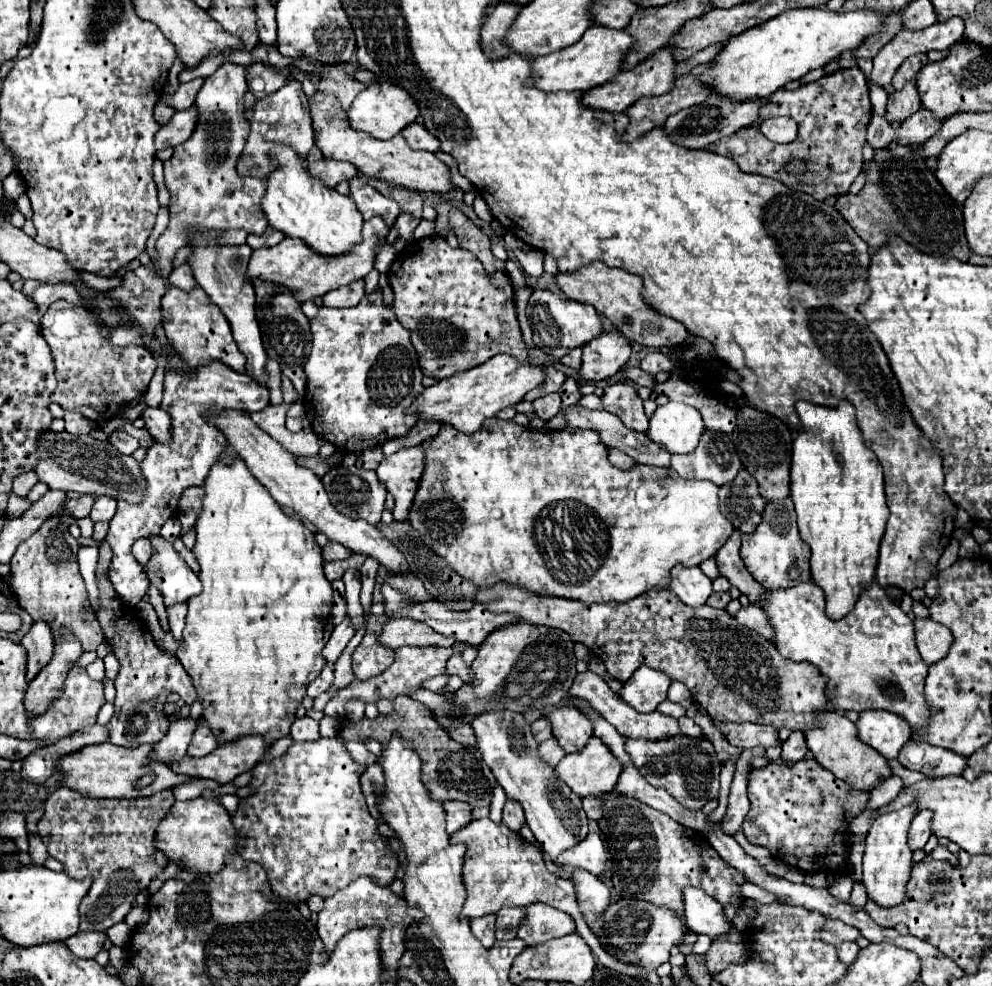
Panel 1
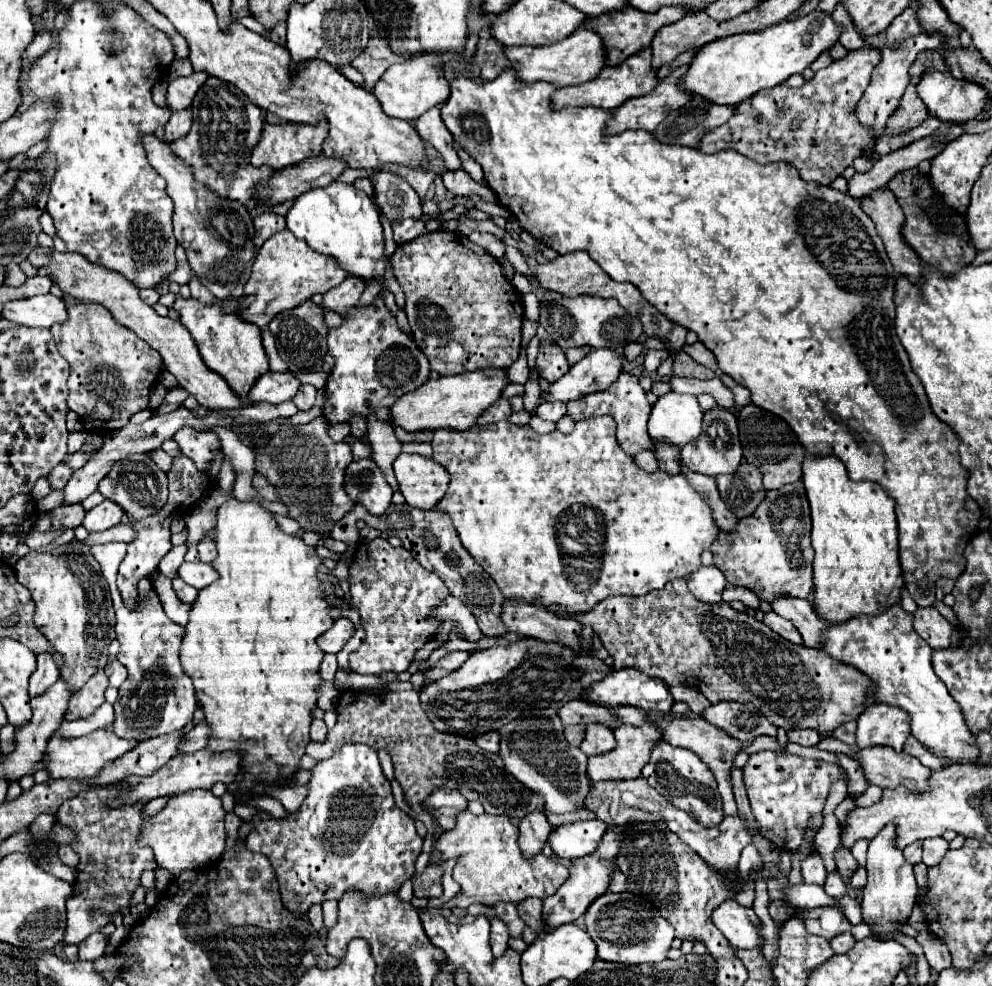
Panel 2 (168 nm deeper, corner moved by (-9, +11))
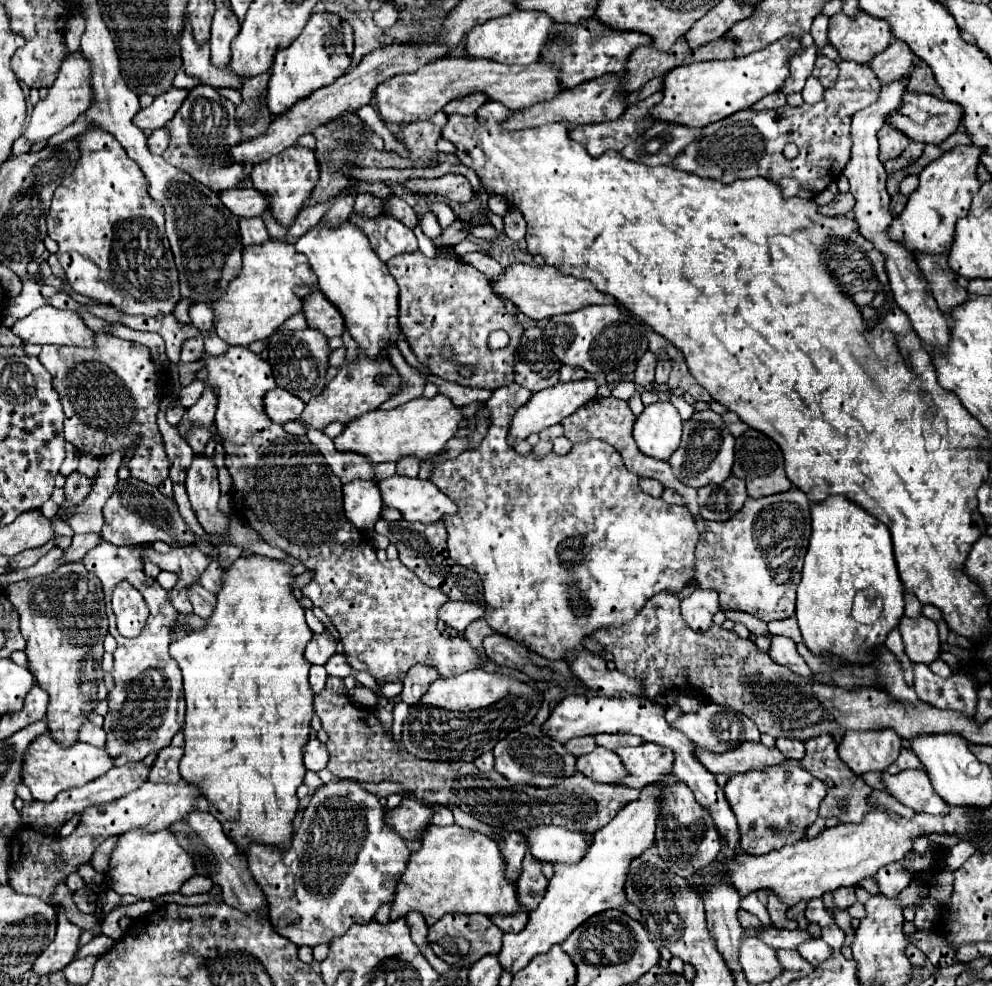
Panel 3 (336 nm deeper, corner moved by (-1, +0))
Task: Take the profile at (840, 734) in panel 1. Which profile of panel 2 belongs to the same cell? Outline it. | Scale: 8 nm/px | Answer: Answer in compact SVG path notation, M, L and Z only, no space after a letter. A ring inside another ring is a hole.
M874 746L858 750L860 764L870 784L880 788L912 788L912 792L924 792L928 788L930 768L922 766L914 756L906 752L896 754L888 746Z

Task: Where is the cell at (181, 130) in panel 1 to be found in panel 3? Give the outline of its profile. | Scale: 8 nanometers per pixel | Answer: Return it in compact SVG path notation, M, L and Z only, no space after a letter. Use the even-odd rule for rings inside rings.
M166 127L152 131L152 135L148 137L148 149L156 155L162 155L164 149L168 147L168 143L170 143L170 131Z

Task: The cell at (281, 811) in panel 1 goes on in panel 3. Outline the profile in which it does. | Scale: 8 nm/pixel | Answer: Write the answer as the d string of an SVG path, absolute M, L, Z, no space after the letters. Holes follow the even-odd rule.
M338 779L324 783L310 797L300 829L288 849L252 843L246 859L254 881L260 885L270 903L270 923L274 931L292 939L298 947L314 947L316 943L344 935L352 923L372 921L380 905L394 899L398 879L408 867L410 849L406 847L404 837L386 823L386 811L374 793L366 791L356 779Z

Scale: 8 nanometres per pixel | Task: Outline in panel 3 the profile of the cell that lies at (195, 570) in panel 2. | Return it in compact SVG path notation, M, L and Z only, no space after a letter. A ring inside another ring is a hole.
M198 581L190 583L186 589L188 589L188 595L190 595L190 603L194 607L194 613L200 615L202 619L206 619L214 611L216 595L210 593L210 591L206 591Z

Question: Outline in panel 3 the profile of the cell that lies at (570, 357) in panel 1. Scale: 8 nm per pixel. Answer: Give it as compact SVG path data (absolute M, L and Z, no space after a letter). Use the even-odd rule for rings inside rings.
M570 365L560 367L560 381L574 381L574 379L582 379L582 377L588 377L588 373L580 367L570 367Z

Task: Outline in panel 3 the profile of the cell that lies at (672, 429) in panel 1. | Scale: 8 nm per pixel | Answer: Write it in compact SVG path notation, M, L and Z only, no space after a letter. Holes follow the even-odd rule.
M656 401L638 415L634 423L634 439L648 457L668 459L682 437L682 419L670 401Z

